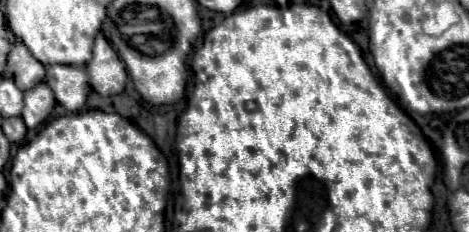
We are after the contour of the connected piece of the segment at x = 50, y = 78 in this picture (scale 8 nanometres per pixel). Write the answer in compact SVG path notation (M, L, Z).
M47 66L45 82L53 90L57 102L67 110L79 110L89 94L87 74L75 66Z

